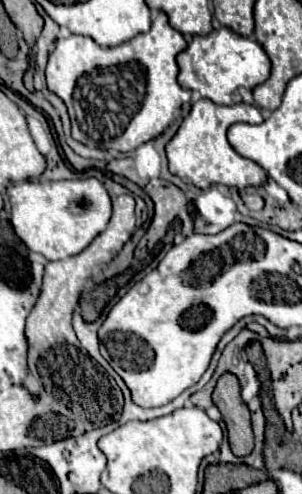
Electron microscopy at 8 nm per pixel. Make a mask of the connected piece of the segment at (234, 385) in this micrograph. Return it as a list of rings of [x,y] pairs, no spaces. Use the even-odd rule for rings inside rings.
[[[224,373],[216,383],[212,399],[226,423],[232,453],[236,457],[250,455],[254,449],[254,435],[250,425],[250,411],[240,397],[238,377],[232,373]]]

